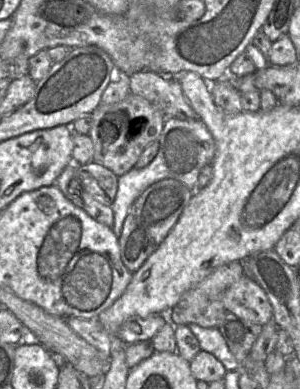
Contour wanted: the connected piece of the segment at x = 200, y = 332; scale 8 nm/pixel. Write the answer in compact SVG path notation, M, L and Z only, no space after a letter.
M197 324L188 325L199 341L200 349L214 355L228 371L236 371L241 364L235 359L217 327L205 328Z

